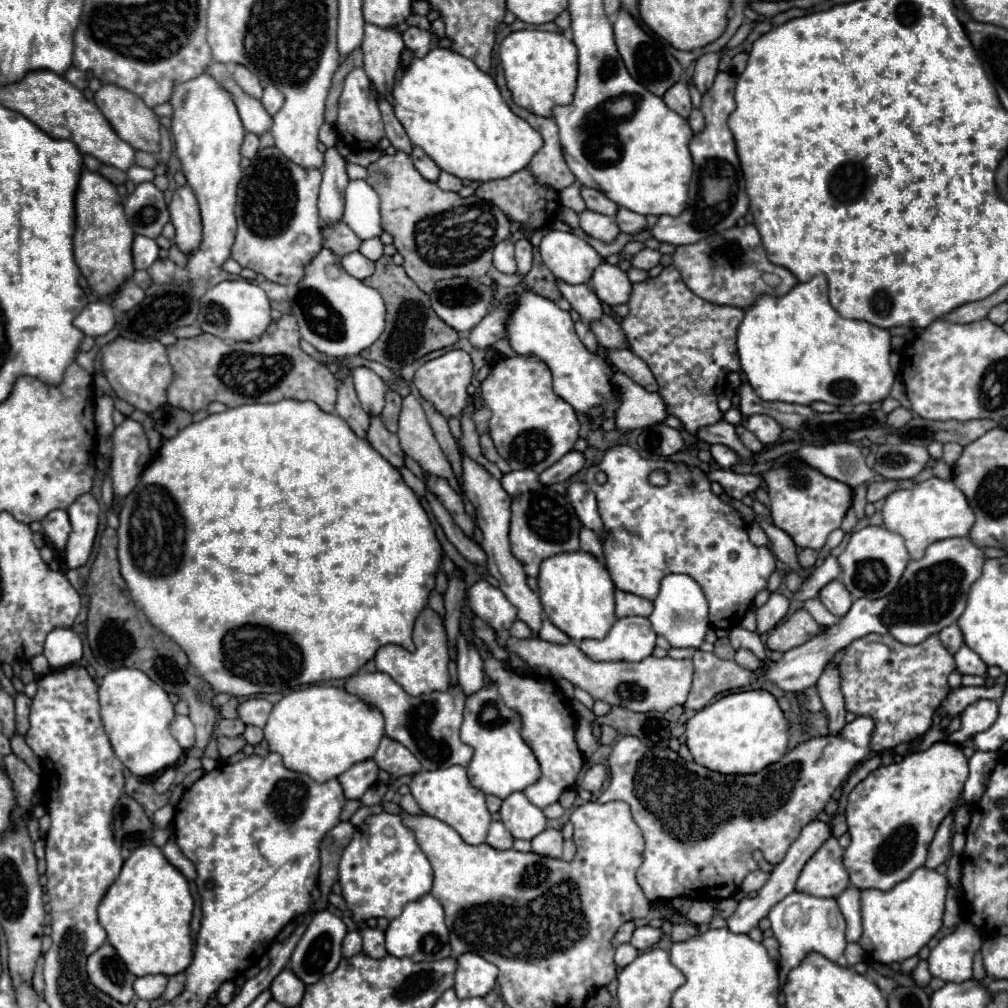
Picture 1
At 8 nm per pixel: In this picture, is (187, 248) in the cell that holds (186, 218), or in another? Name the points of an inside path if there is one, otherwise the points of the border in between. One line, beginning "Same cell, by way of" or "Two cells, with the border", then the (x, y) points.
Same cell, by way of (185, 232)

